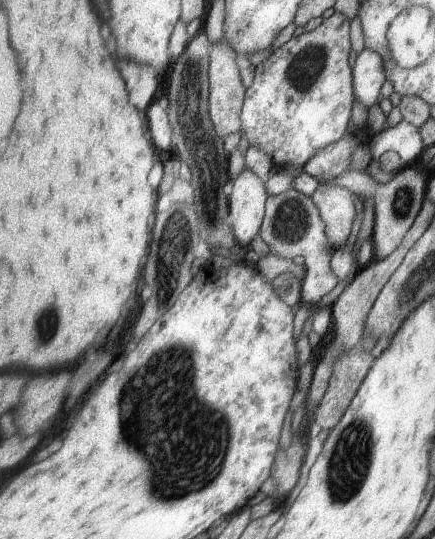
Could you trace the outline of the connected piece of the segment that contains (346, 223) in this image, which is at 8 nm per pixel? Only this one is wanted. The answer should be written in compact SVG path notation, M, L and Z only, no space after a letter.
M320 183L312 197L326 221L329 241L333 250L336 250L344 245L350 236L352 224L360 209L359 202L352 198L349 188L332 183Z

